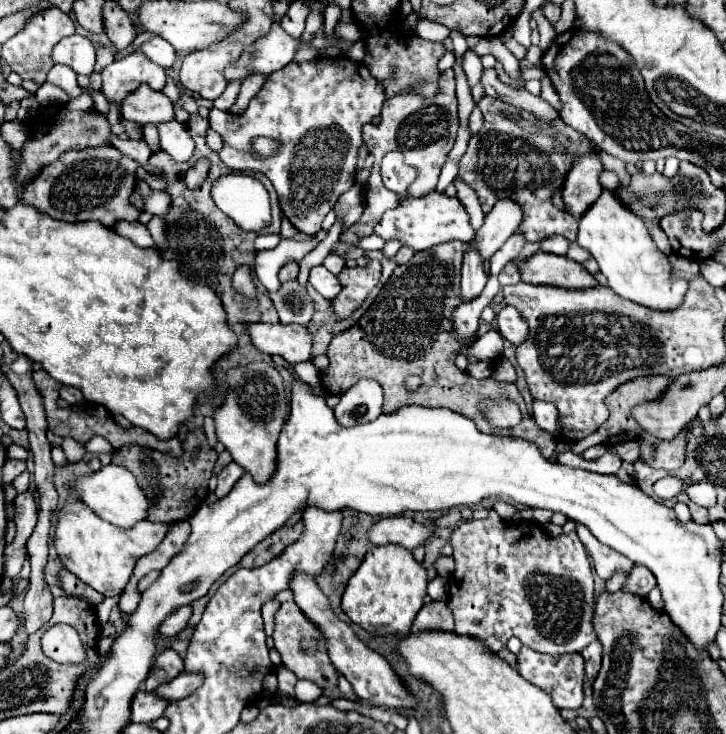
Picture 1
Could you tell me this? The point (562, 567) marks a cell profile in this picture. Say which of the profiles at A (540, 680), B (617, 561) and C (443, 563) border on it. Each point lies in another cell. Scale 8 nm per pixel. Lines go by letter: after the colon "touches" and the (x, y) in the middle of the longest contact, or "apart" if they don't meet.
A: touches (550, 653)
B: touches (581, 542)
C: touches (455, 566)

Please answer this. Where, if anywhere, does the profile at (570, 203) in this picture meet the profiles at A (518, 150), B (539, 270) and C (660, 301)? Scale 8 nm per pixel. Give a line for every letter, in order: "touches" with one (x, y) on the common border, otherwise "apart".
A: touches (573, 165)
B: apart
C: touches (592, 204)

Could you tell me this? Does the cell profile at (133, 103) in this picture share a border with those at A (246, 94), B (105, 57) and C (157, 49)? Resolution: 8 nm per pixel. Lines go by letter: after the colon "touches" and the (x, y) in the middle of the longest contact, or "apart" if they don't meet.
A: apart
B: apart
C: apart

